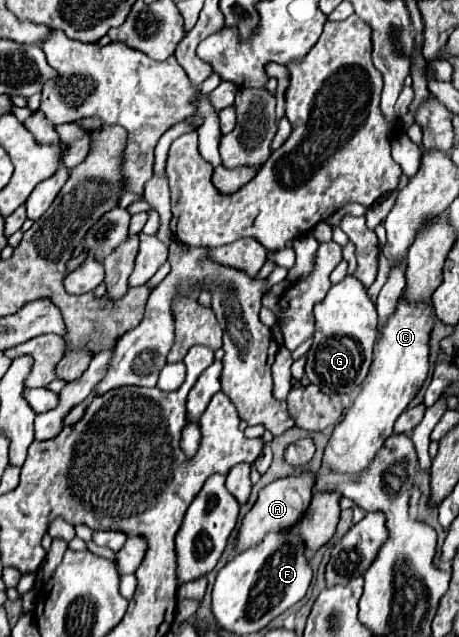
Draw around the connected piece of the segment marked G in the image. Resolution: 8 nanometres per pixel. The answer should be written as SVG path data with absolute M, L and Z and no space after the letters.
M346 275L340 283L332 285L326 293L326 297L314 307L316 315L316 333L310 351L306 353L308 363L306 363L306 375L310 383L322 387L328 395L336 393L352 393L356 391L362 381L366 379L372 363L372 347L376 343L376 303L368 295L368 287L364 287L354 275Z

